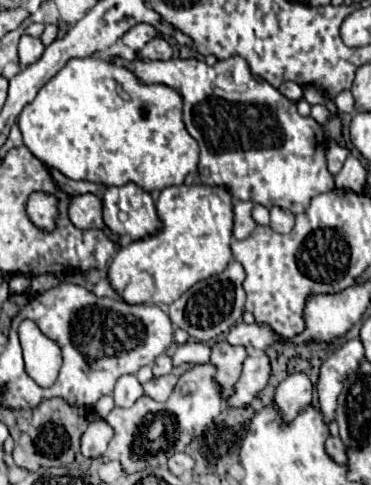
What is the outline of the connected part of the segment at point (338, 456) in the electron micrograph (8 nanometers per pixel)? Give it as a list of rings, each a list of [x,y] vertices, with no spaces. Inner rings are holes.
[[[330,436],[326,440],[326,452],[338,462],[338,464],[346,464],[348,462],[348,454],[344,448],[344,442],[340,440],[340,436]]]

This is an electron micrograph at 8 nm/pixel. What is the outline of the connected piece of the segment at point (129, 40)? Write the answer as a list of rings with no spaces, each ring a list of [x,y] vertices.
[[[138,24],[138,26],[134,26],[132,30],[128,30],[128,32],[122,36],[122,40],[124,40],[124,44],[130,46],[134,52],[140,52],[140,50],[144,48],[144,44],[146,44],[148,40],[156,38],[158,34],[160,34],[160,32],[158,32],[156,28],[152,28],[150,24]]]

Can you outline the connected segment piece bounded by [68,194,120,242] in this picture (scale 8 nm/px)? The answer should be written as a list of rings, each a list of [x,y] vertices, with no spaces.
[[[82,194],[82,196],[74,196],[72,204],[68,208],[70,220],[74,226],[78,228],[96,228],[102,230],[110,240],[118,242],[120,236],[116,236],[114,232],[108,232],[108,228],[104,228],[104,218],[102,218],[102,198],[96,194]]]

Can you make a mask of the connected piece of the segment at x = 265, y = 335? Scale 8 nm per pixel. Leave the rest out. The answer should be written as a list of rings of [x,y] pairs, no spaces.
[[[244,322],[236,324],[226,336],[228,344],[240,344],[244,348],[256,348],[256,350],[264,350],[274,340],[280,338],[270,328],[258,324],[244,324]]]

